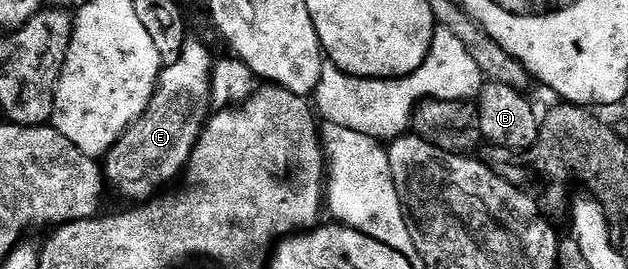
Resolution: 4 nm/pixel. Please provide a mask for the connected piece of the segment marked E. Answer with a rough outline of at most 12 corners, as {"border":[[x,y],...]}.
{"border":[[186,39],[147,110],[103,158],[139,202],[186,171],[215,59]]}

